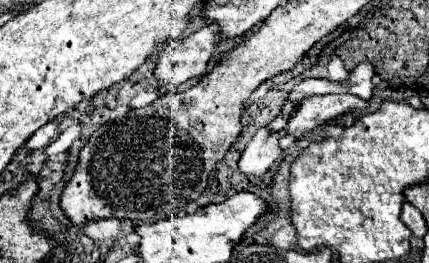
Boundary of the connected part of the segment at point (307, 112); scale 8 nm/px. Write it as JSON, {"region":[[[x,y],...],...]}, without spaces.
{"region":[[[350,94],[308,96],[306,100],[300,100],[296,114],[288,120],[284,132],[294,138],[302,138],[304,132],[314,130],[326,120],[342,116],[352,108],[366,108],[366,106],[368,104],[364,100],[358,100],[358,96],[350,96]]]}

